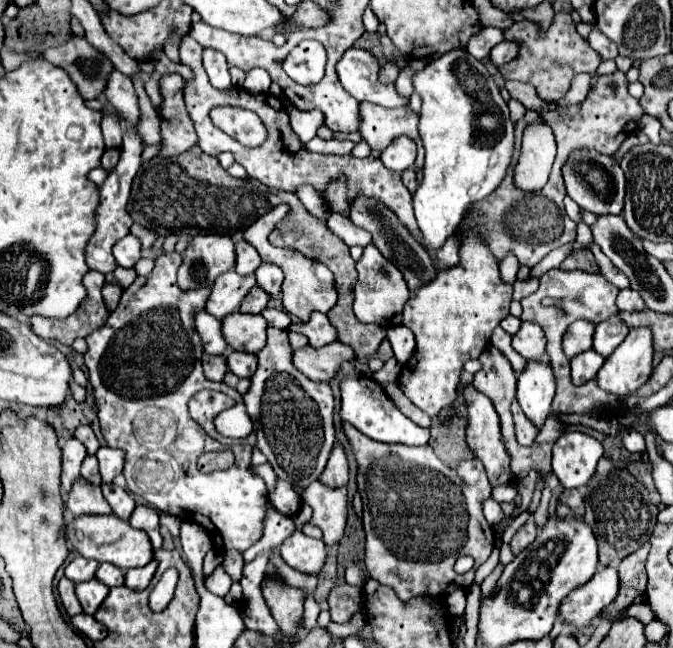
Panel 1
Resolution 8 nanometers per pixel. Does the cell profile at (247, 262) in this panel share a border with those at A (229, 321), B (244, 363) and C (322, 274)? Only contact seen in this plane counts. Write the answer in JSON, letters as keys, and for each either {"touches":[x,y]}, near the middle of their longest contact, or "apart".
{"A":"apart","B":"apart","C":{"touches":[254,247]}}

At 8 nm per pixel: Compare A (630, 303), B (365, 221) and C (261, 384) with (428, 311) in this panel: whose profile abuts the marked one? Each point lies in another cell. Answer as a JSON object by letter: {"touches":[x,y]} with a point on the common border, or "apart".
{"A":"apart","B":{"touches":[426,284]},"C":"apart"}

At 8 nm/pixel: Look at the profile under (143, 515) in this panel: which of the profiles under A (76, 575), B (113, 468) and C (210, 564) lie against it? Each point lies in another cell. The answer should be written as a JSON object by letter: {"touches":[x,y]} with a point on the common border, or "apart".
{"A":"apart","B":"apart","C":"apart"}

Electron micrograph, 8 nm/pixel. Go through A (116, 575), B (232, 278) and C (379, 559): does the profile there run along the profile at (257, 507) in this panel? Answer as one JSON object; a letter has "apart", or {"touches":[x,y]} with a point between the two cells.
{"A":"apart","B":{"touches":[207,299]},"C":"apart"}

